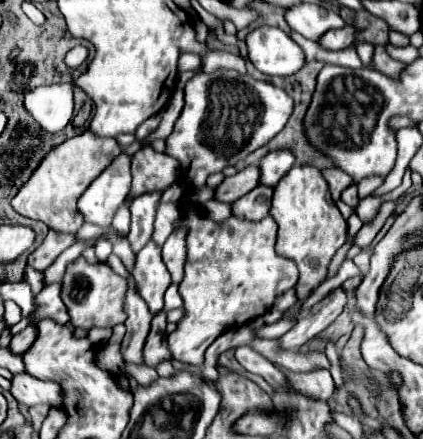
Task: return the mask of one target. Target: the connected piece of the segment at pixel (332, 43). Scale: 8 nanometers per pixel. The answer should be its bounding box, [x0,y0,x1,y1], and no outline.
[320,25,356,51]

